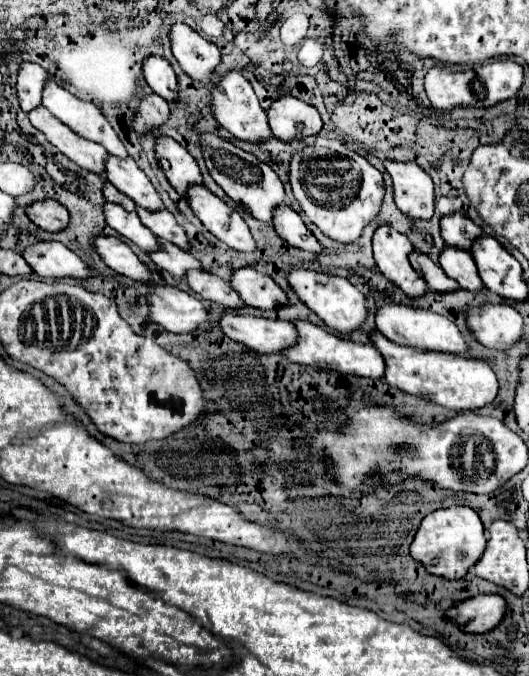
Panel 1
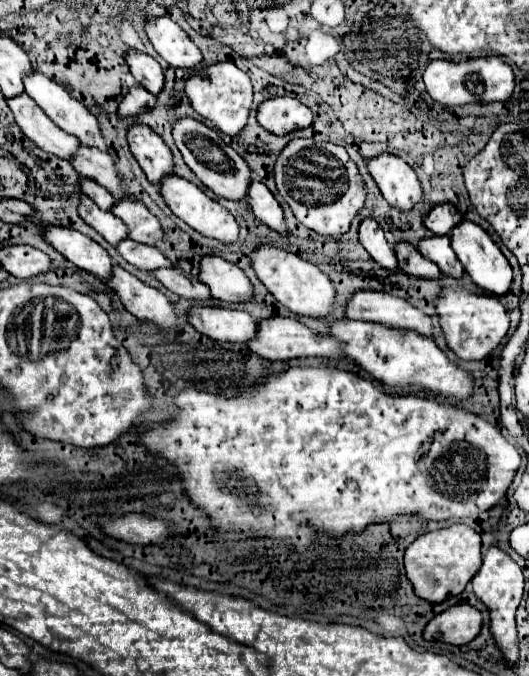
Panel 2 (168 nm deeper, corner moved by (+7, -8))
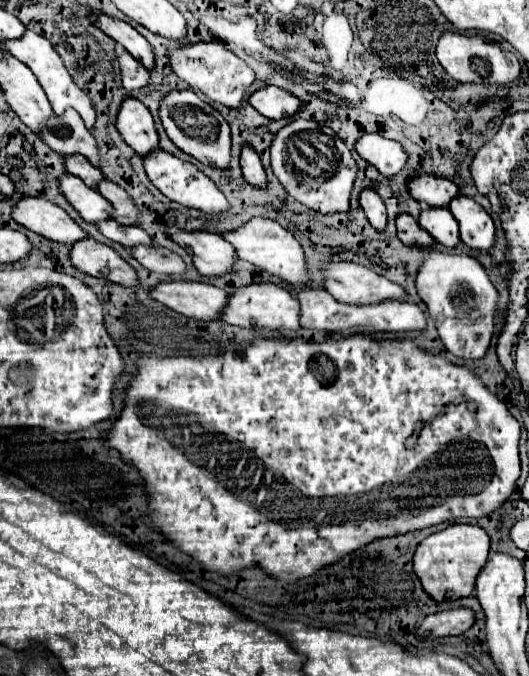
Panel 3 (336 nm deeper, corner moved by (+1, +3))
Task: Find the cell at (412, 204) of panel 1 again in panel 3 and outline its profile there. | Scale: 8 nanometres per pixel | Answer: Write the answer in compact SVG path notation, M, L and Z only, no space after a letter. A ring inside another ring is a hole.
M365 134L357 140L357 154L373 164L383 176L395 176L407 168L407 152L395 140L387 140L381 134Z

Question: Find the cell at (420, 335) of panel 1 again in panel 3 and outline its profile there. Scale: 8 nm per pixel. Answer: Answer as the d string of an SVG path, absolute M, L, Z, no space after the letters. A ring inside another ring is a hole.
M349 262L323 266L327 292L343 304L379 304L387 300L409 300L409 294L395 282L373 270Z

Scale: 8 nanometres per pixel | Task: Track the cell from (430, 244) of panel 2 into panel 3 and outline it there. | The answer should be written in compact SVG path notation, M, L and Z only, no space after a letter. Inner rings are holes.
M423 206L421 216L419 216L419 226L447 248L455 248L461 242L457 220L451 216L449 208Z

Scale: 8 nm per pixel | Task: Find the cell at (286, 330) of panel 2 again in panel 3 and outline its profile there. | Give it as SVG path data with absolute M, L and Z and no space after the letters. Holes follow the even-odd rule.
M251 284L239 288L237 292L231 294L231 300L223 310L221 318L239 328L267 328L273 332L283 332L283 330L297 332L301 328L299 302L285 288L279 288L275 284Z

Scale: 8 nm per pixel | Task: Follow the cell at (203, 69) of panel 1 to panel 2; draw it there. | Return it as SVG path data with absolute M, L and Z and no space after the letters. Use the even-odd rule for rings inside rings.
M147 17L145 33L155 51L171 65L193 69L203 61L201 51L187 37L187 33L169 17Z

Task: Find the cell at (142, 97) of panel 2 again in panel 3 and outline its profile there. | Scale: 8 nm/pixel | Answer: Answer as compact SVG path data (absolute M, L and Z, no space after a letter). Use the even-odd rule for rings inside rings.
M123 54L119 58L119 66L121 66L121 80L123 80L123 88L127 92L133 92L133 90L143 90L151 76L149 72L135 60L131 58L131 54Z

